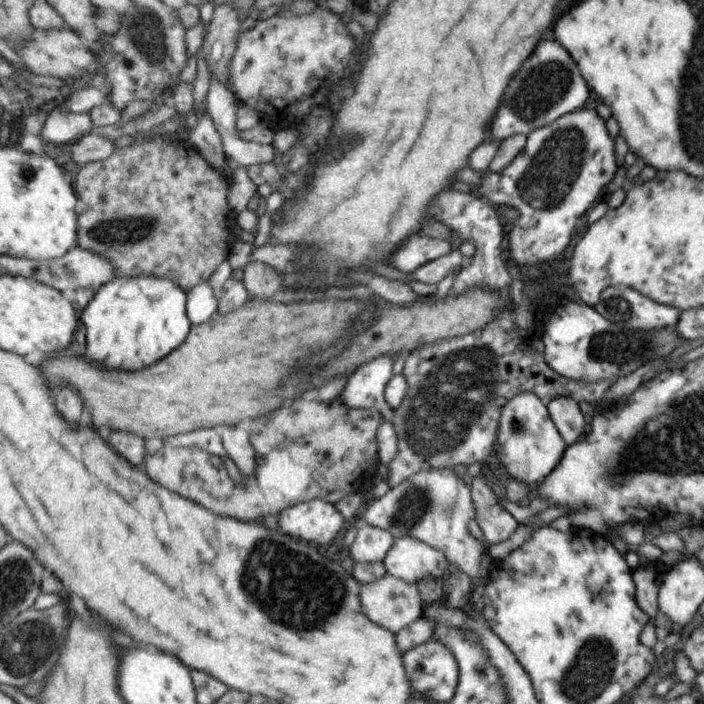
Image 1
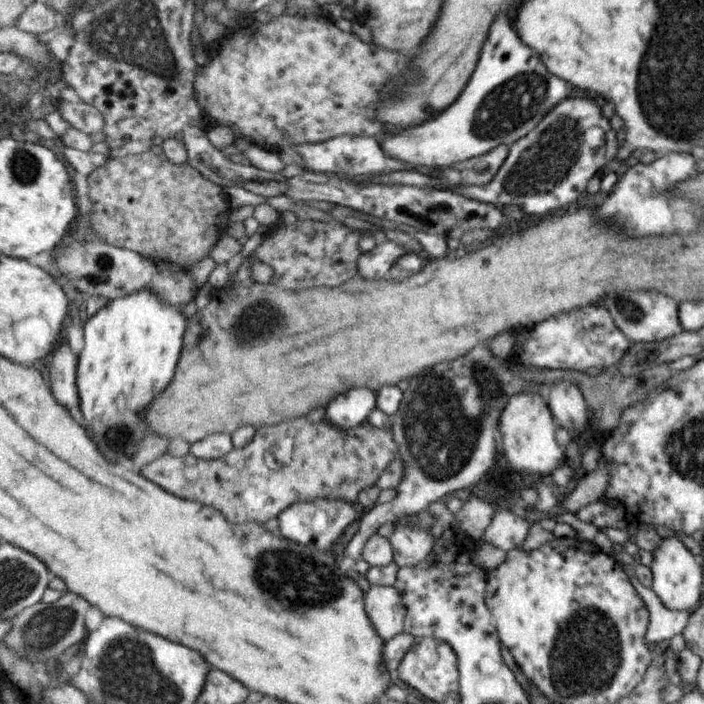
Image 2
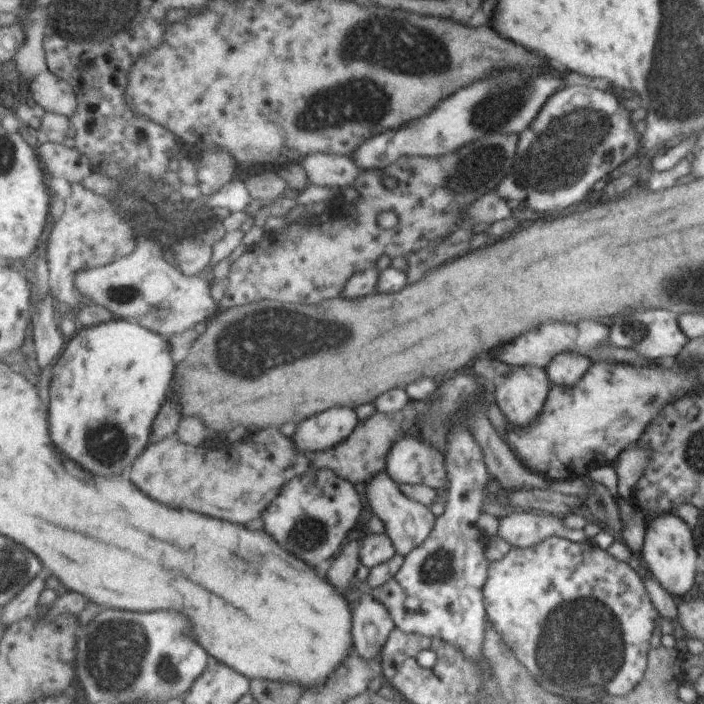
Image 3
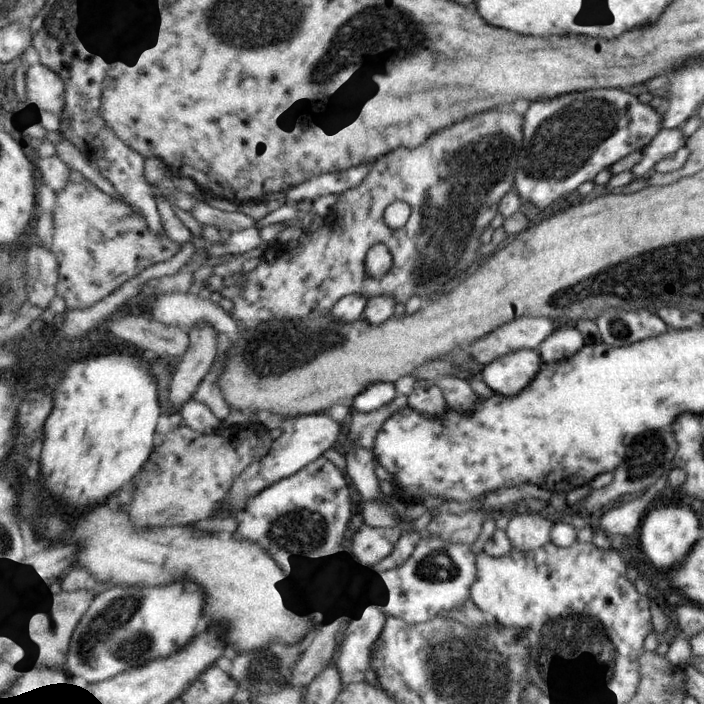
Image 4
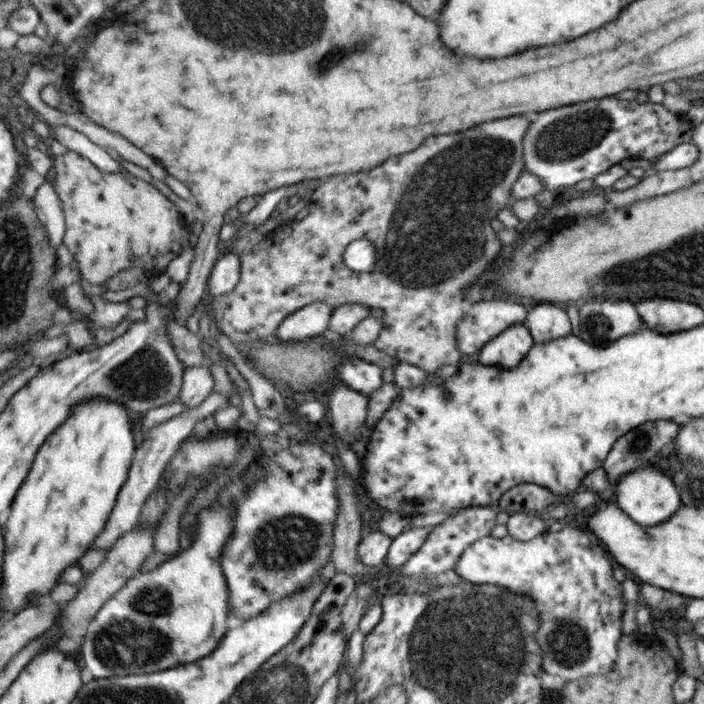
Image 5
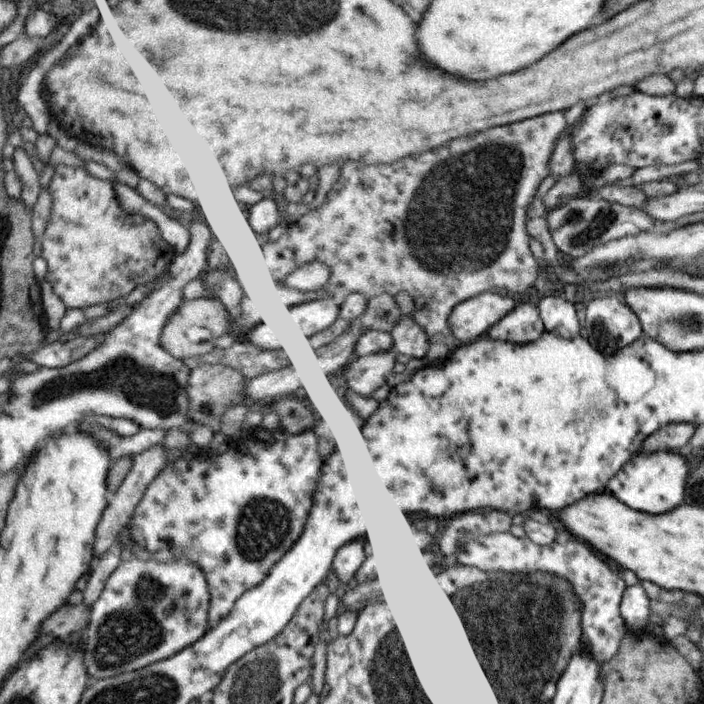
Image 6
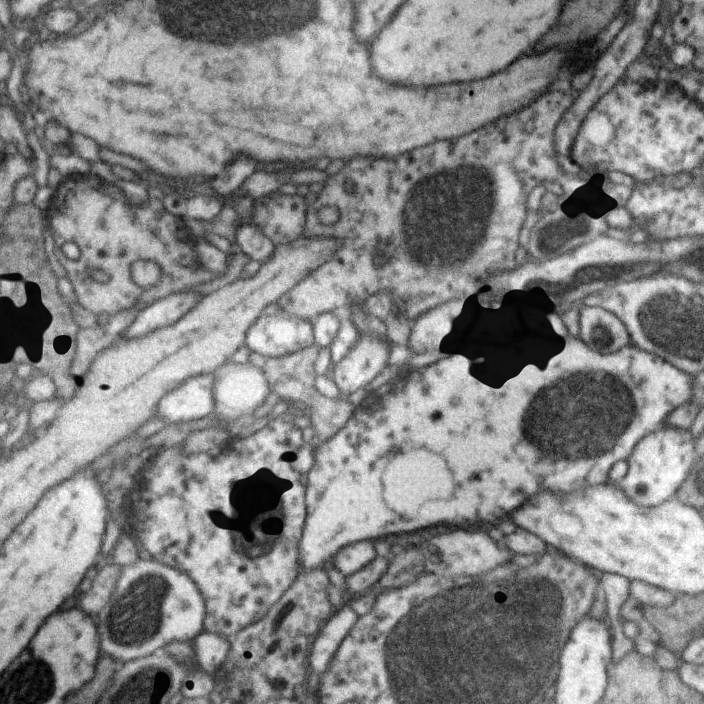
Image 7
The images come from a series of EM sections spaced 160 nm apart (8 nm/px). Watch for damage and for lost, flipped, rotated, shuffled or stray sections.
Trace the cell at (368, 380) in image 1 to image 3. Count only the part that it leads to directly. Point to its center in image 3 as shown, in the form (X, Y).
(323, 432)

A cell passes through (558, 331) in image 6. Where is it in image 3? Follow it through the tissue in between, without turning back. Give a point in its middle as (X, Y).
(565, 368)

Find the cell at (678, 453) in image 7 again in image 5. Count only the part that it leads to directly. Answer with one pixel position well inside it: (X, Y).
(647, 496)

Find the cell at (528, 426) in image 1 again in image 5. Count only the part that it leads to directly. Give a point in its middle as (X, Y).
(508, 349)

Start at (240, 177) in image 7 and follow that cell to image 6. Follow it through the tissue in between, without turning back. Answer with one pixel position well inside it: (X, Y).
(130, 377)

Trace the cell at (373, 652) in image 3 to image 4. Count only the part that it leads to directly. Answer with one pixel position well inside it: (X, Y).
(367, 623)

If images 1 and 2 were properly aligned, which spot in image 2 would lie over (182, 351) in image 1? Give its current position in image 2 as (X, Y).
(187, 350)

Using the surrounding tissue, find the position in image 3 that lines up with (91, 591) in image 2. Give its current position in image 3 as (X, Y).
(83, 589)

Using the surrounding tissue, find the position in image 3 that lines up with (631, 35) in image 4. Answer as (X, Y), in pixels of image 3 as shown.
(625, 37)

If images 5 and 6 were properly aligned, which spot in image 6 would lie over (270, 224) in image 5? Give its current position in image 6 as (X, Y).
(287, 207)

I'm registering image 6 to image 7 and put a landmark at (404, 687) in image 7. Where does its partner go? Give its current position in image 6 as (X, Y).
(385, 701)

